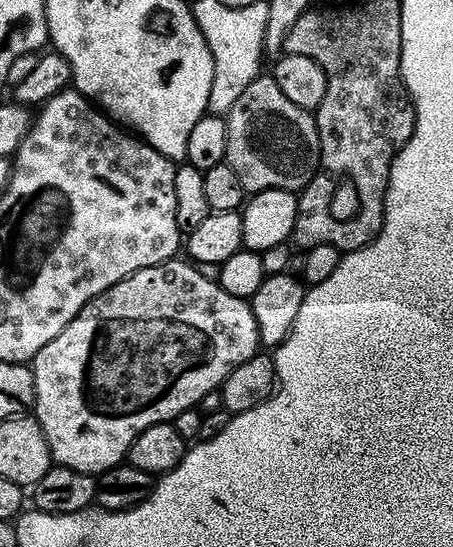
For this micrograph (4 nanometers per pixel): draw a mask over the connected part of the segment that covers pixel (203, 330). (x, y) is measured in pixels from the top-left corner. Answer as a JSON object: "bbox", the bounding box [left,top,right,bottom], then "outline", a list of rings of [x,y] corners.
{"bbox":[31,260,261,475],"outline":[[[181,260],[165,261],[162,265],[135,271],[127,279],[107,287],[107,291],[92,297],[75,315],[75,319],[71,319],[71,323],[67,323],[67,327],[63,327],[63,331],[59,331],[59,335],[51,339],[51,343],[47,343],[34,355],[31,368],[35,379],[35,416],[43,427],[43,435],[47,435],[47,443],[56,464],[94,475],[106,473],[111,467],[126,460],[131,443],[139,435],[139,431],[147,431],[147,427],[155,423],[172,422],[179,411],[200,406],[203,395],[220,390],[227,375],[231,375],[231,371],[235,371],[239,363],[247,363],[247,359],[259,352],[261,340],[252,304],[246,298],[227,295],[227,291],[223,291],[223,287],[213,277],[199,275],[196,264]]]}

